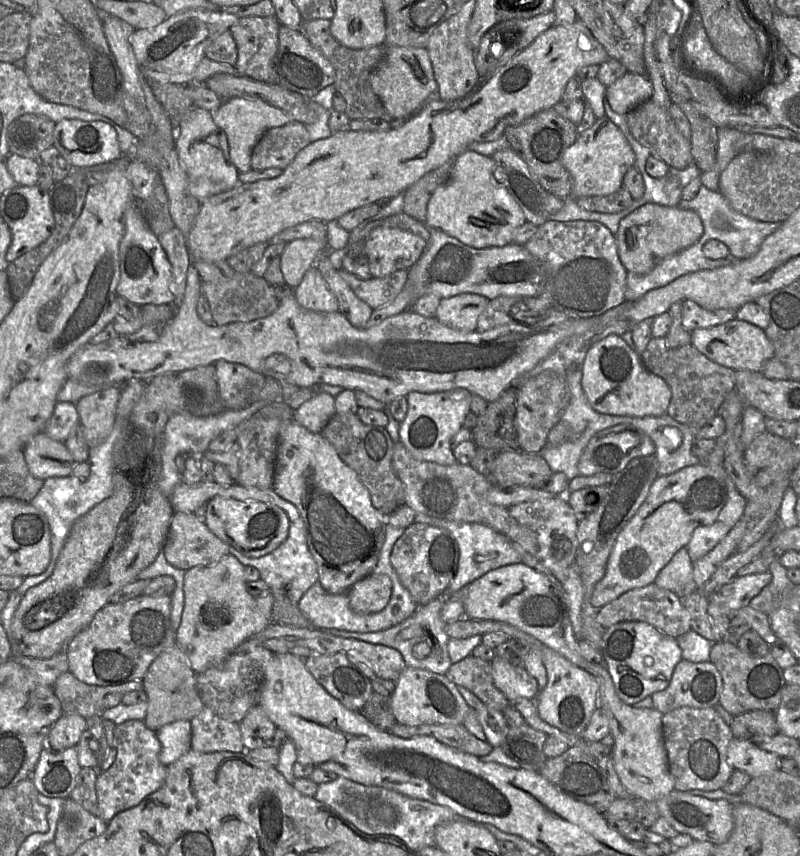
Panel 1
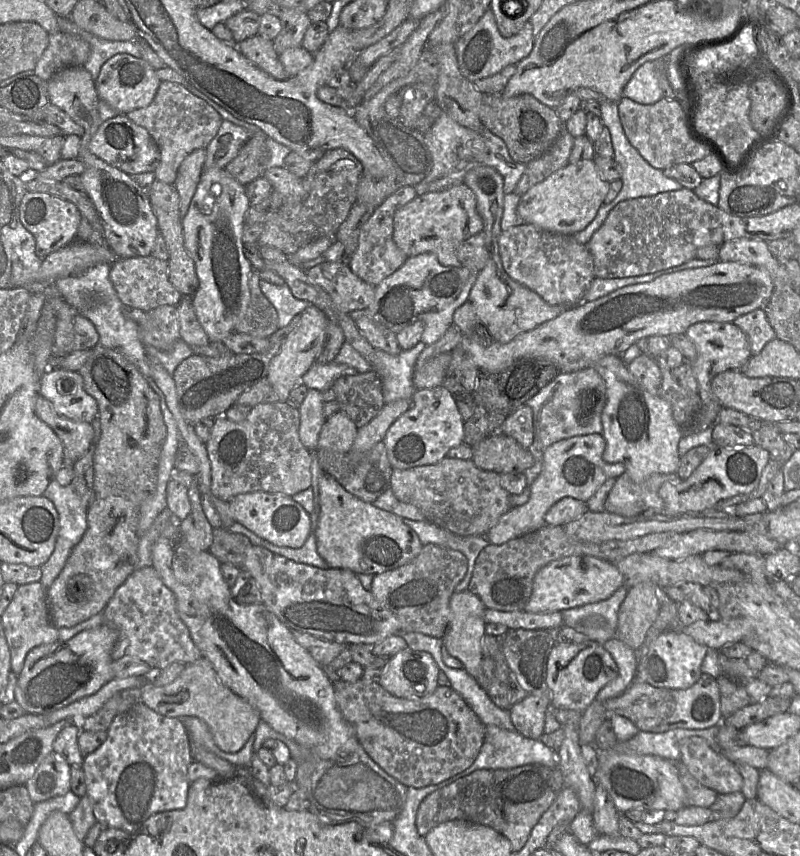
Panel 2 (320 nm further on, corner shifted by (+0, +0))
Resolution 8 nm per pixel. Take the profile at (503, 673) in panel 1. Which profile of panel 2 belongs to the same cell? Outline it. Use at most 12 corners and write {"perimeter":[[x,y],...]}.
{"perimeter":[[550,693],[529,694],[509,712],[518,733],[539,739]]}

